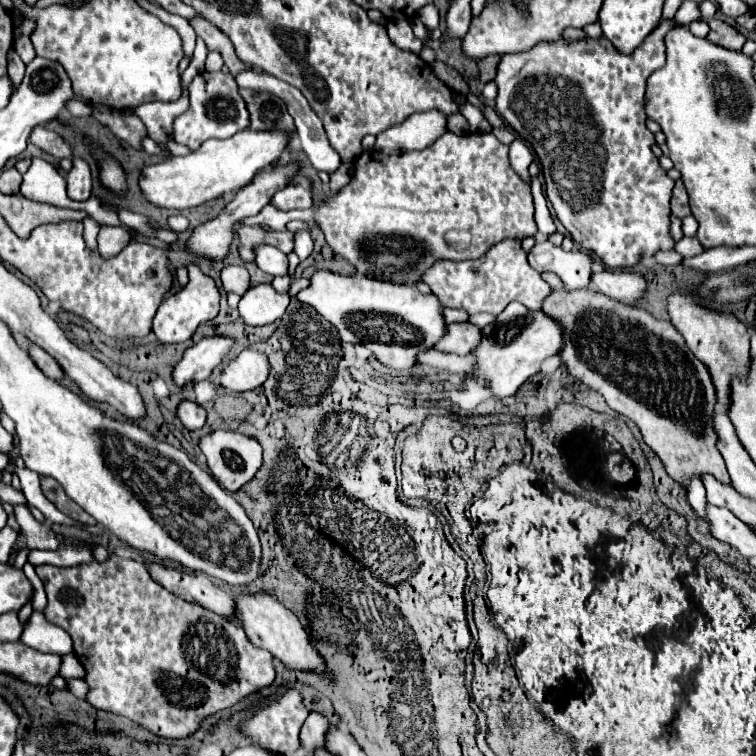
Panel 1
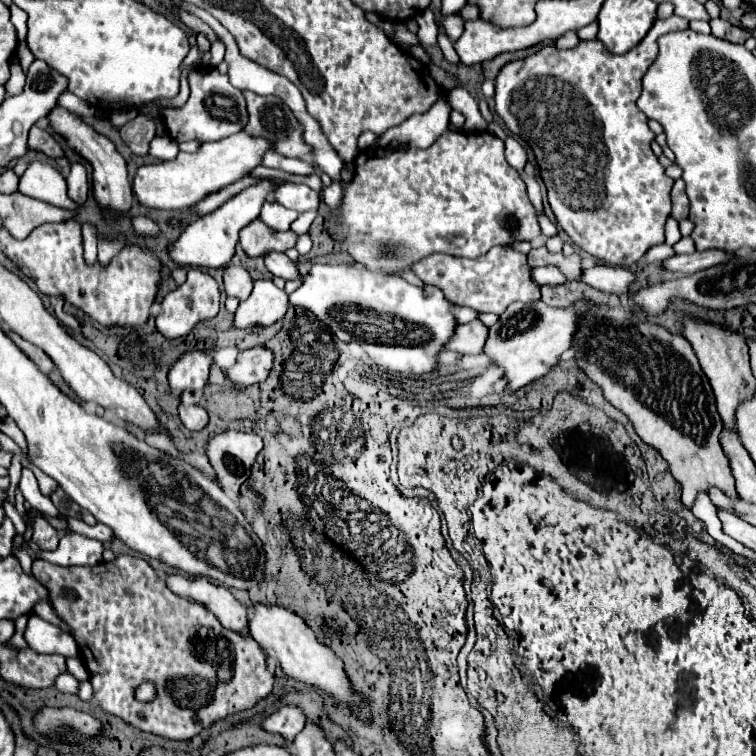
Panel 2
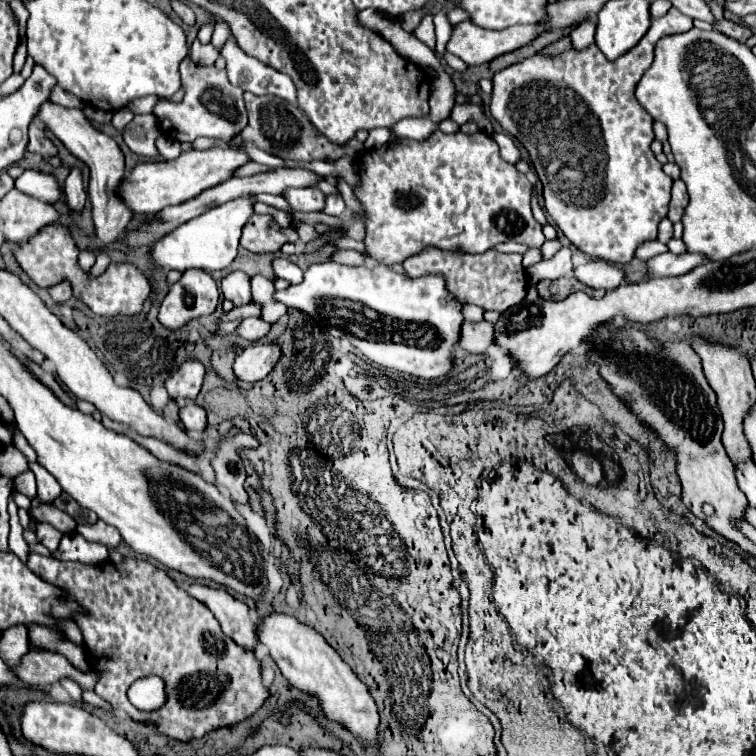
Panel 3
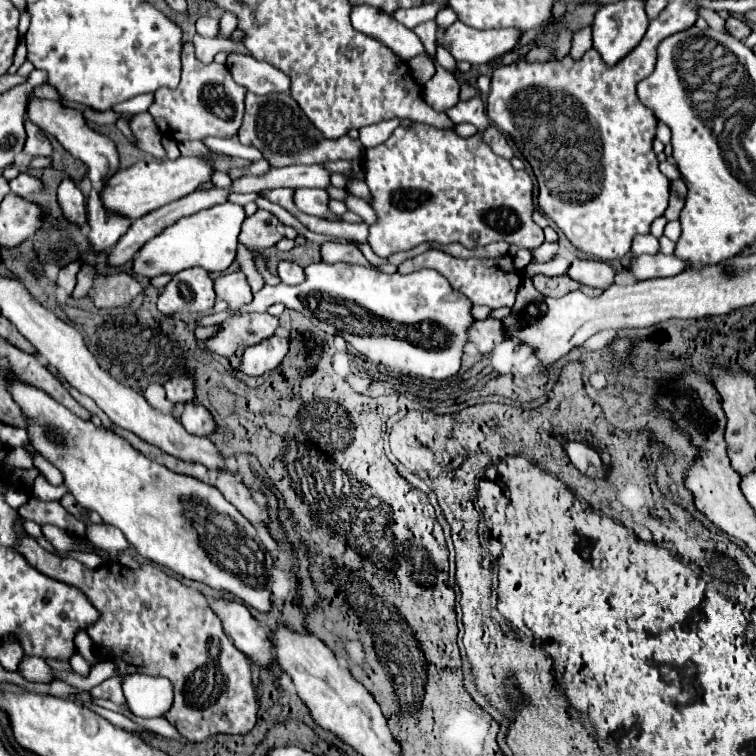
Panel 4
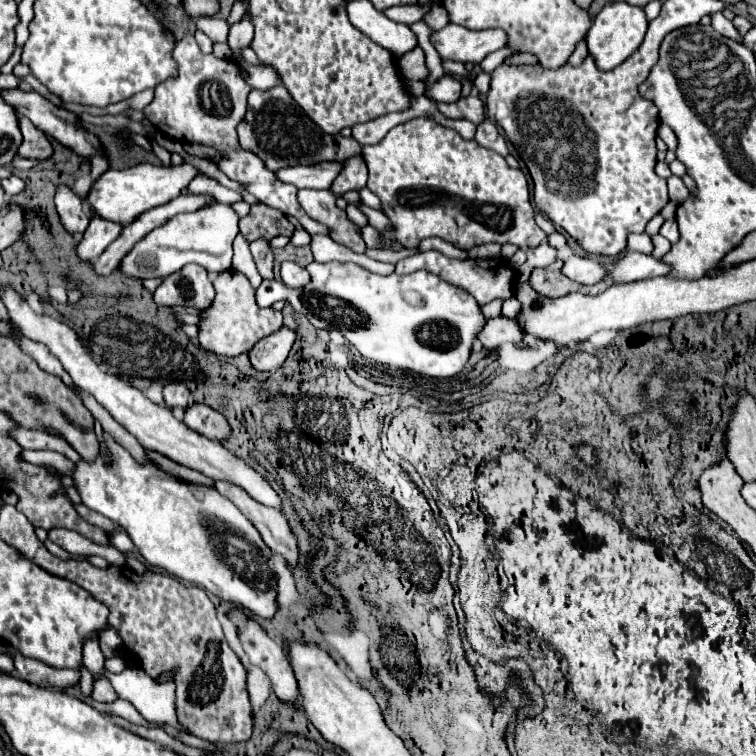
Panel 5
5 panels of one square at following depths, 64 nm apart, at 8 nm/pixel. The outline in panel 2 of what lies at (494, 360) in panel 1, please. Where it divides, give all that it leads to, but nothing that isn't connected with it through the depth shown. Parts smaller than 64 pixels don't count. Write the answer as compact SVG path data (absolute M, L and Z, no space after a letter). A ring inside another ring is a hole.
M544 302L536 304L510 304L500 320L488 328L488 340L484 354L490 364L500 368L506 390L516 392L530 380L542 378L556 364L558 356L572 344L572 330L576 328L576 316L582 316L588 304L574 304L572 308L548 308Z

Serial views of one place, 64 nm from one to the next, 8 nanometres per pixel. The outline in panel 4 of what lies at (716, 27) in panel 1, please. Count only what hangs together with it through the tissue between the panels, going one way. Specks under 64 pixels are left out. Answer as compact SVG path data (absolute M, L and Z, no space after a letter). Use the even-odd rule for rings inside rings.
M728 18L728 20L726 20L726 32L728 32L730 36L738 38L738 40L744 40L752 30L750 30L750 26L748 26L746 22L742 22L742 20L738 20L738 18Z

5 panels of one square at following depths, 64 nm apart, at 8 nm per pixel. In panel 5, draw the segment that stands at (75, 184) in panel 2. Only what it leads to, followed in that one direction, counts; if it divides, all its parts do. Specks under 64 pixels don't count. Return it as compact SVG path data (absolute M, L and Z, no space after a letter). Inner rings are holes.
M60 184L56 188L56 208L58 208L60 220L68 232L80 236L88 228L90 216L86 212L84 200L76 192L72 192L70 186Z

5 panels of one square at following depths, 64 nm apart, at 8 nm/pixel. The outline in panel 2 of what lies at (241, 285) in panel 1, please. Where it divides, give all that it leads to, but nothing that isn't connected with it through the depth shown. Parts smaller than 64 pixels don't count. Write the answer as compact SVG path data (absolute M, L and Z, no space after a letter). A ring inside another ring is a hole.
M228 264L224 268L224 290L228 296L238 296L240 300L246 300L252 292L252 278L242 266Z

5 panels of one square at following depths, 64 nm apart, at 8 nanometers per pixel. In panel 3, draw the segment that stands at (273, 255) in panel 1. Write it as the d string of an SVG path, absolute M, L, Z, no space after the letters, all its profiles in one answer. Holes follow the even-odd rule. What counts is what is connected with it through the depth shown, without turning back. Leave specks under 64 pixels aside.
M274 258L272 260L272 270L274 270L274 274L278 278L288 280L290 284L298 284L302 280L302 270L294 262L290 262L286 258Z

